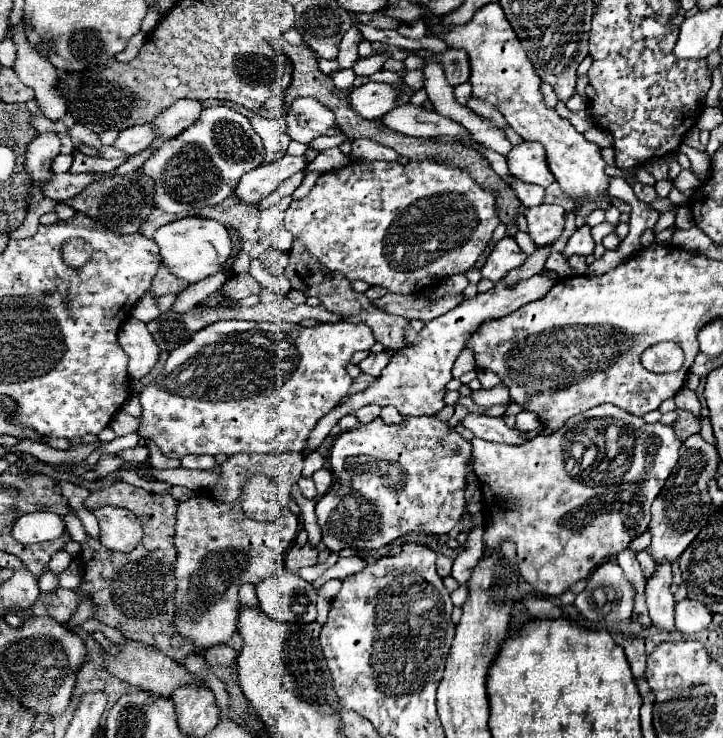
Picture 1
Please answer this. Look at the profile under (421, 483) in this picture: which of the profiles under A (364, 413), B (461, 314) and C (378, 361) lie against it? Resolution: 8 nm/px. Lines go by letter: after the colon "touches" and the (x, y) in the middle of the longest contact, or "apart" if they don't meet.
A: touches (370, 421)
B: touches (418, 416)
C: apart

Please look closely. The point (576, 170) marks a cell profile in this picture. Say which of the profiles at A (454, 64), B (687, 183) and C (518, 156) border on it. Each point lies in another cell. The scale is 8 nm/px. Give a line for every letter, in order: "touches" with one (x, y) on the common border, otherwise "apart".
A: touches (467, 57)
B: apart
C: touches (545, 156)

